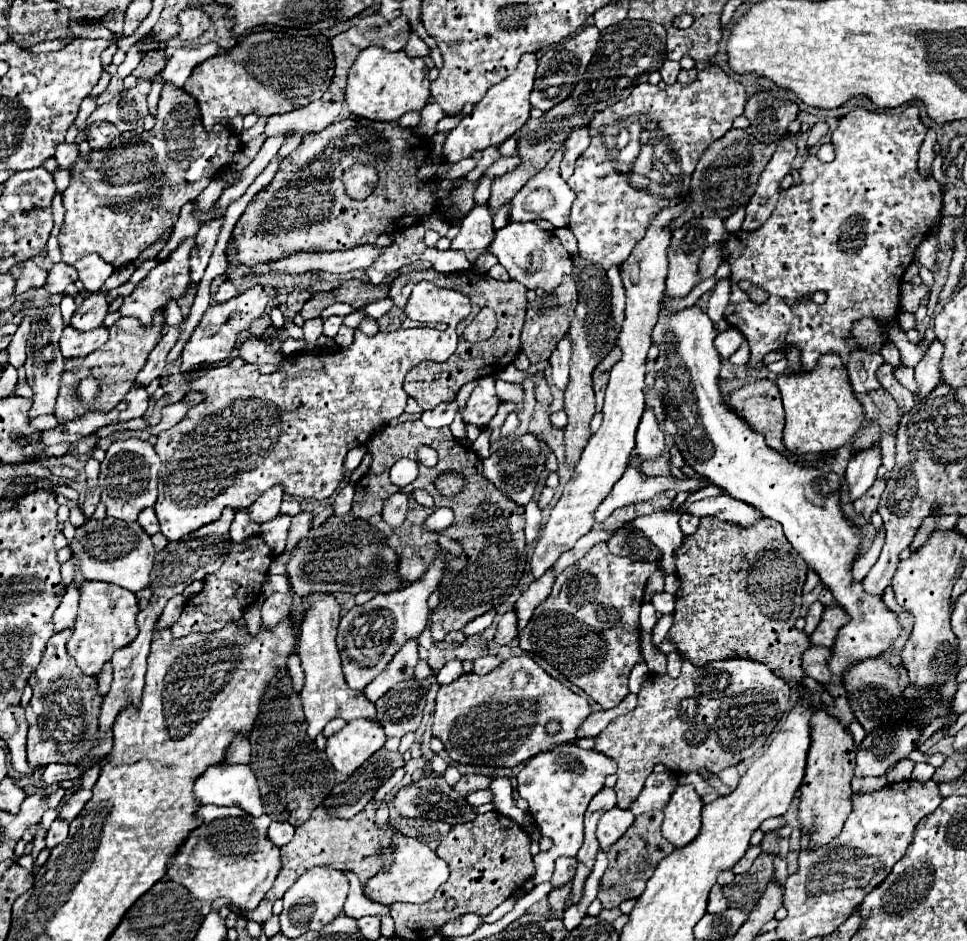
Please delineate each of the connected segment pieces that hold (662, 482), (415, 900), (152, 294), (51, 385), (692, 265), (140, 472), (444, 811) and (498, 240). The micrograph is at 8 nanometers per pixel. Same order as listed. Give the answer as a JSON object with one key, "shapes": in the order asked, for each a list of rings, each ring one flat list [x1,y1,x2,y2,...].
{"shapes":[[[636,454,630,456,630,464,624,472,624,476,616,482,614,490,610,492,610,496,602,502,602,506,596,510,596,522,604,522,616,508,628,506,628,504,636,504,642,500,650,500,652,496,666,492,666,490,676,490,676,492,698,492,700,484,708,484,700,478,664,478,664,476,656,476,656,478,648,478,640,472,640,458]],[[396,834,392,838,392,866,386,872,380,872,378,876,370,878,366,882,366,894,370,900,380,902,380,904,394,904,394,902,412,902,412,904,424,904,428,902,436,890,448,880,450,870,448,864,438,858,438,854,434,850,430,850,426,844,414,840,414,838,406,838,402,834]],[[194,238,184,240,180,244,180,248,174,250,164,264,158,264,154,270,150,270,150,274,138,284,138,288,128,298,124,298,124,302,120,306,120,316,134,316,134,318,138,318,142,322,142,326,150,326,152,316,156,314,156,310,166,310,170,300,178,300,180,296,184,296,186,288,190,284,188,258,190,258,192,244,194,244]],[[74,284,67,286,66,290,60,294,50,294,50,292,38,290,32,298,26,300,26,304,22,308,22,314,26,318,30,318,30,324,32,324,30,338,28,338,28,360,24,364,28,386,34,390,34,398,32,398,34,404,30,410,30,418,54,412,54,404,56,404,56,396,58,396,58,388,60,388,60,376,64,370,64,358,60,356,60,348,58,348,58,340,64,330,62,316,60,316,60,302,64,296,74,298,76,294,78,294,78,290]],[[694,218,692,222,684,224,682,228,678,228,674,232,670,248,668,248,670,270,668,270,668,278,666,278,664,296,686,296,694,288,694,284,700,280,698,262,700,262,704,248,708,248,716,242,722,242,724,232,726,232,726,228,724,228,724,222,720,218]],[[138,438,118,440,106,450,106,458,102,460,100,472,100,488,102,488,102,504,106,506,106,514,112,518,120,518,124,522,136,522,138,514,144,508,154,506,158,498,158,470,160,458,154,448]],[[422,778,418,782,412,782,404,788,400,788,400,792,394,798,396,810,400,812,400,816,406,818,430,818,430,820,442,820,450,826,456,824,464,824,464,822,472,822,478,814,476,808,470,806,452,786,446,784,444,778]],[[510,222,502,230,496,230,490,252,508,270,510,278,518,280,528,290,542,288,544,292,552,292,572,270,572,258,564,250,560,240,552,232,538,230,534,222]]]}

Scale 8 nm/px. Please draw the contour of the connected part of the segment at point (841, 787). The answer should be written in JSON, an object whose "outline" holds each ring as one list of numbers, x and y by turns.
{"outline":[[824,710,812,716,812,746,808,754,808,768,800,786,800,824,802,834,812,832,812,846,824,846,836,838,850,814,850,780,856,768,856,746,850,732]]}

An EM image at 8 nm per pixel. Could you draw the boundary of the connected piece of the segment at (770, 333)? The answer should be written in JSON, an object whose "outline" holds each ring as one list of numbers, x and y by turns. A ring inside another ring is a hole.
{"outline":[[908,106,902,114,872,114,864,108,856,108,852,110,846,118,842,118,838,122,838,128,832,132,832,144,834,144,834,150,836,150,836,158,834,162,830,164,824,164,820,162,816,156,808,156,806,162,804,162,804,168,800,170,800,176,802,176,802,184,798,186,792,186,788,190,782,190,780,192,780,198,778,198,778,204,772,212,772,216,756,230,756,232,744,232,744,230,738,230,738,232,732,232,728,236,728,240,722,244,722,258,724,262,730,264,730,280,732,280,732,296,730,296,730,306,726,308,724,312,724,318,736,328,740,324,740,330,742,334,746,336,748,344,750,344,750,360,748,360,748,366,750,368,762,368,762,358,776,350,776,348,788,348,788,346,798,346,802,350,802,366,804,370,812,370,818,362,818,358,826,352,836,352,842,356,844,362,848,362,848,356,854,348,858,348,856,340,852,338,852,324,856,320,860,320,862,316,874,316,878,318,882,324,888,324,894,320,894,316,898,314,898,296,900,296,900,284,902,284,902,274,906,272,906,268,912,264,914,260,914,252,918,248,918,244,926,238,926,234,930,232,930,226,934,222,940,220,940,212,942,212,942,192,940,192,940,186,934,178,922,178,918,174,918,150,920,150,920,144,924,142,924,136,926,136,926,126,920,122,918,118,918,108,916,106],[740,280,750,280,754,284,758,284,760,288,768,290,770,292,770,298,768,302,764,304,754,304,746,292,742,292,738,288,738,282],[814,292,826,292,826,302,824,304,814,304,810,300,810,294]]}

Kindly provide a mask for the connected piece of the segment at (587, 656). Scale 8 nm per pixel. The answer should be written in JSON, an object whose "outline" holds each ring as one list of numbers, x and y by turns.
{"outline":[[596,544,582,560,578,560,574,566,568,566,556,578,548,600,536,608,528,626,518,634,520,648,544,658,562,676,566,676,594,702,598,702,602,710,618,706,620,700,628,696,628,676,640,658,640,626,636,622,636,614,640,614,644,588,652,572,656,572,656,564,634,562,630,558,612,554,606,544]]}

